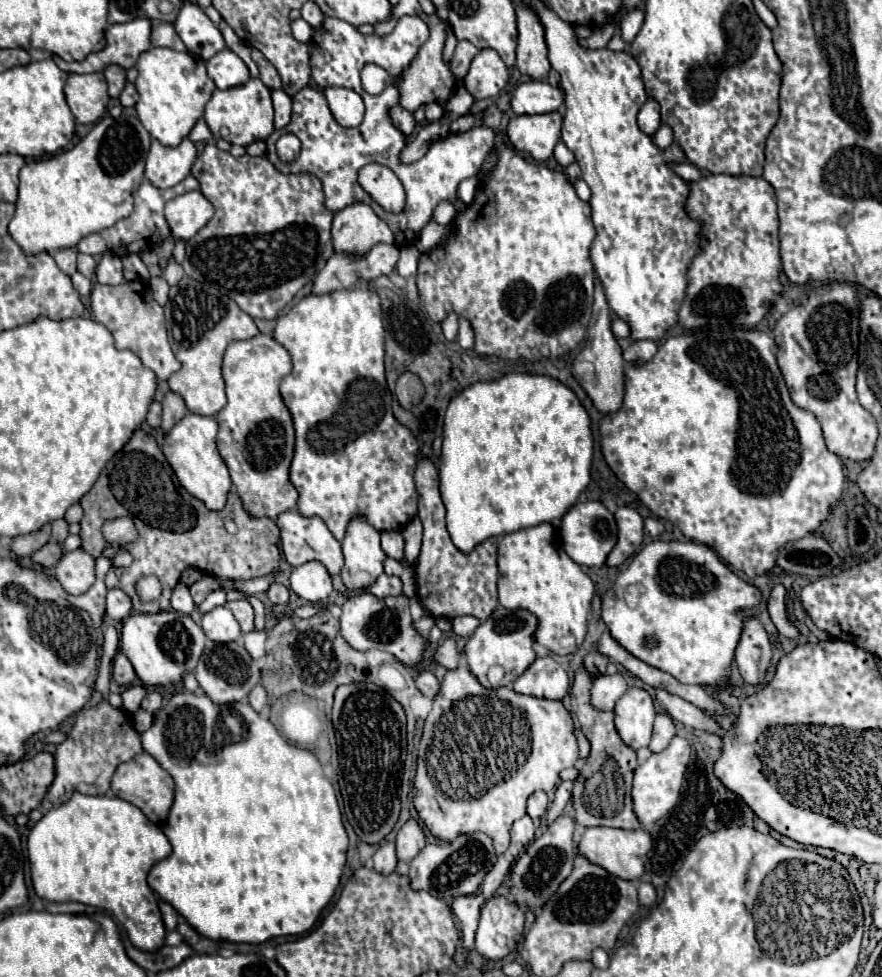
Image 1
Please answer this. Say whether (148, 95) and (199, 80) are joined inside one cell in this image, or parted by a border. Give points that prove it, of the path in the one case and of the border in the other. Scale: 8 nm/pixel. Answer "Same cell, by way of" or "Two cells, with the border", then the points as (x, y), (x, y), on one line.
Same cell, by way of (149, 100), (172, 77), (184, 86)

